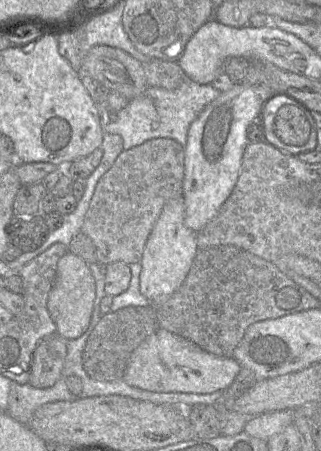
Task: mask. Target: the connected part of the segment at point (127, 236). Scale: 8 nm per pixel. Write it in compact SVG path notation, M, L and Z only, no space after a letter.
M170 138L150 139L124 149L118 155L112 167L99 179L81 229L93 241L99 264L107 265L117 261L132 264L141 261L148 237L165 204L182 197L184 172L184 147Z

